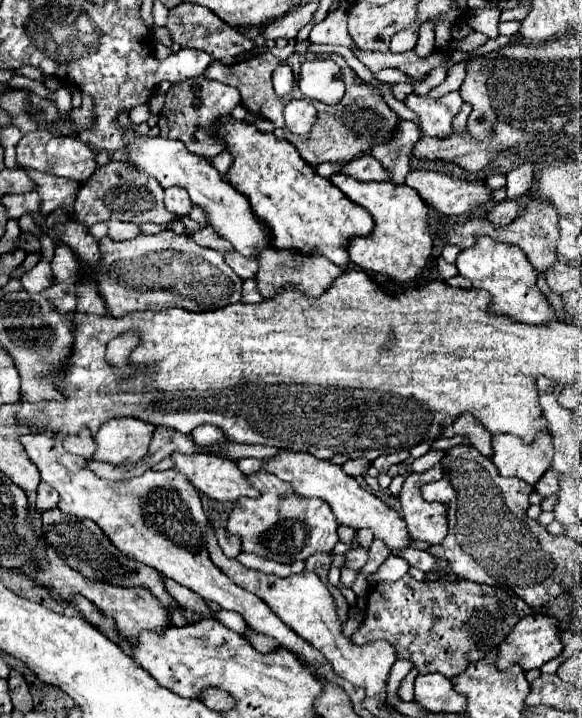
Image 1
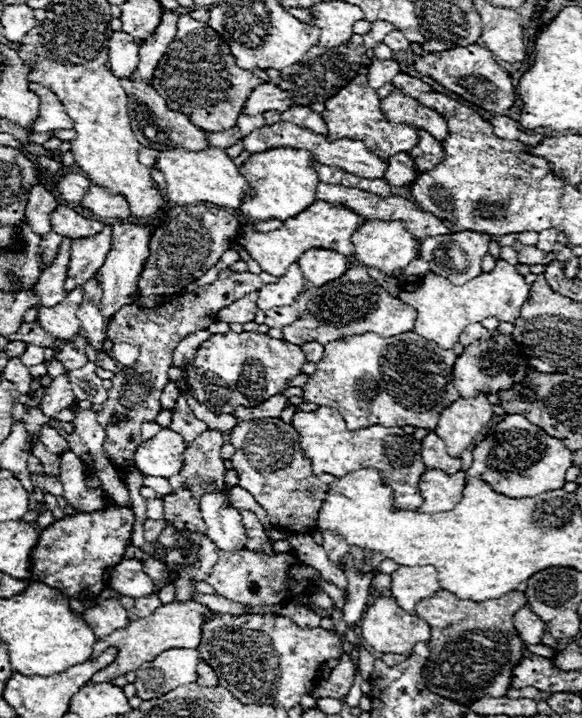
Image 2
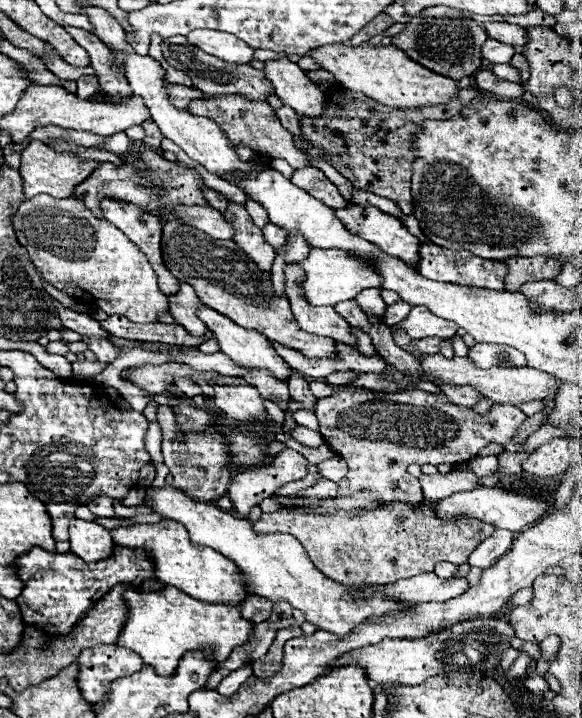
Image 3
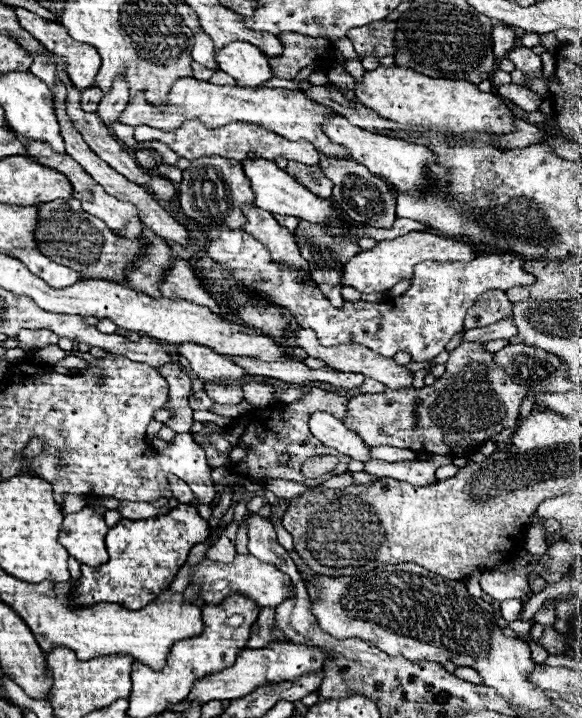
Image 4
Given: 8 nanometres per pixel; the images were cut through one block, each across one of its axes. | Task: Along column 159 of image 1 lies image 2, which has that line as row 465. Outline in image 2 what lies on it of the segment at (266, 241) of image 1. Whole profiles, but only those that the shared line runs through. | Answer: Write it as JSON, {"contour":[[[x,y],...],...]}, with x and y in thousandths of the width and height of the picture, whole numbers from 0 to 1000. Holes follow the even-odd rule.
{"contour":[[[278,596],[265,610],[244,616],[230,630],[237,655],[251,663],[292,666],[313,652],[313,630],[320,616],[292,596]]]}

